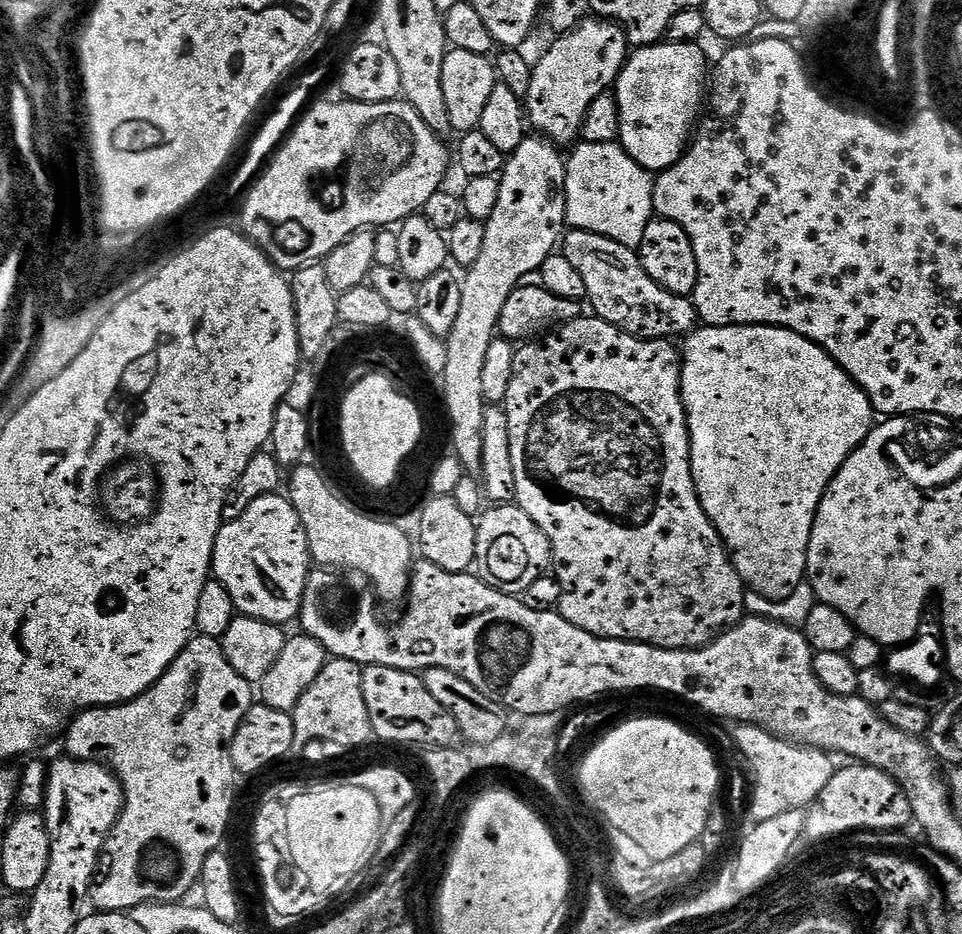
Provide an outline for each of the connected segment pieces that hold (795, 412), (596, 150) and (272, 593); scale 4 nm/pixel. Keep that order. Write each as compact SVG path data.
M731 324L730 326L700 326L697 332L689 331L683 337L684 348L682 344L682 363L680 365L680 400L684 403L684 413L688 419L688 433L690 434L690 458L692 459L692 477L694 478L694 486L698 498L702 502L702 510L706 510L706 514L710 518L710 522L718 530L718 534L724 543L724 549L728 551L728 555L732 557L732 565L736 568L736 573L740 575L741 580L749 589L752 588L757 593L757 597L765 600L785 600L788 595L794 591L799 584L805 583L806 573L808 571L808 547L810 546L810 534L814 526L814 518L818 506L822 502L822 498L826 494L826 490L830 486L830 482L836 477L836 472L842 466L842 462L846 462L846 458L853 452L861 442L867 438L869 432L874 427L874 409L868 395L853 382L852 377L846 374L846 370L842 370L842 366L838 366L838 362L834 362L832 355L826 350L822 350L812 340L807 340L802 334L791 332L789 328L775 328L773 324Z
M580 142L572 150L572 157L567 157L564 170L564 215L567 223L573 229L604 235L623 247L636 250L647 224L654 217L653 173L638 166L638 162L634 162L634 158L630 158L630 154L626 154L626 150L616 142Z
M273 494L250 502L238 518L221 523L211 575L228 591L239 615L288 626L300 615L302 594L310 579L308 564L306 530L287 495Z

